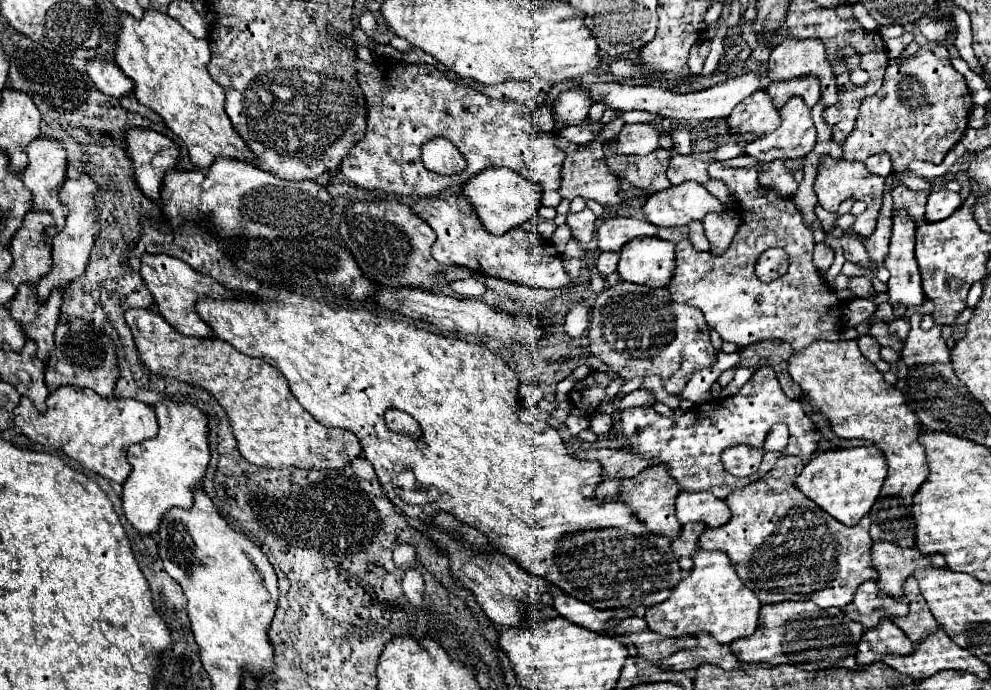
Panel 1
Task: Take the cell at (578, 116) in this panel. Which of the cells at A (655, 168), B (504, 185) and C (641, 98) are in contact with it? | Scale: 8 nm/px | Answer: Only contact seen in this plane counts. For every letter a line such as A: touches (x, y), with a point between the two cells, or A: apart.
A: apart
B: apart
C: touches (586, 92)

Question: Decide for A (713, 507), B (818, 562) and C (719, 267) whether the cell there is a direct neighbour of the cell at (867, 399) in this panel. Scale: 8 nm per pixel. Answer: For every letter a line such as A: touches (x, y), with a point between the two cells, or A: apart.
A: apart
B: touches (869, 529)
C: touches (817, 342)

